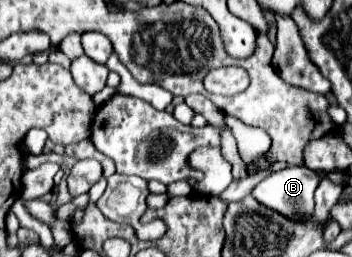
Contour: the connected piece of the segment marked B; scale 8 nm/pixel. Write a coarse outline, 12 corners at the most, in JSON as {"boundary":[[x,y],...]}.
{"boundary":[[280,165],[252,195],[290,219],[308,219],[322,177]]}

